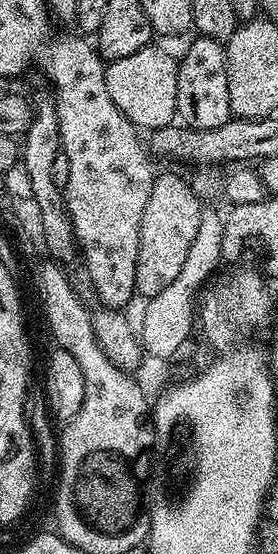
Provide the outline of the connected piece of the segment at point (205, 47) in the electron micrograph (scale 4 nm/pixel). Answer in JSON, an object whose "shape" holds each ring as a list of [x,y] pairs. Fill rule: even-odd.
{"shape":[[[198,36],[195,39],[195,42],[187,48],[186,55],[178,62],[177,117],[183,123],[193,124],[200,130],[207,130],[223,126],[232,117],[228,100],[228,60],[223,43],[205,36]]]}

